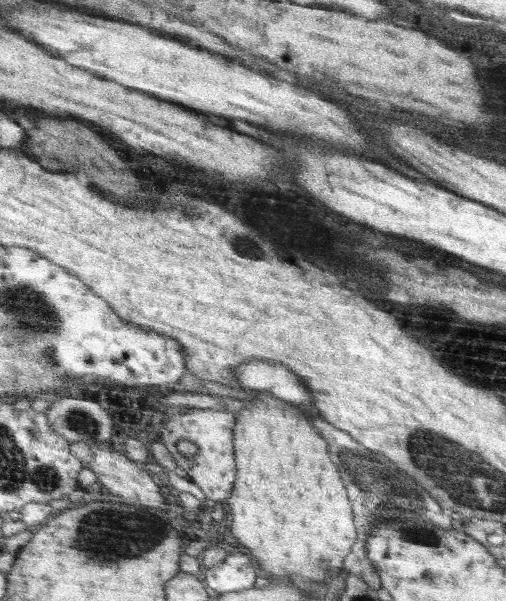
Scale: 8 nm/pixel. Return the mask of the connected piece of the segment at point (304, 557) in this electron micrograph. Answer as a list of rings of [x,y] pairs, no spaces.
[[[257,391],[257,399],[246,401],[243,410],[236,414],[236,436],[235,436],[235,457],[236,457],[236,482],[232,494],[226,500],[231,507],[231,532],[237,538],[240,549],[248,552],[257,563],[260,573],[273,581],[286,580],[291,574],[303,576],[307,580],[313,581],[317,585],[325,584],[327,579],[337,577],[344,568],[344,560],[351,554],[352,547],[355,546],[355,524],[353,524],[353,513],[351,512],[350,498],[347,498],[343,479],[340,476],[339,469],[331,459],[328,441],[319,433],[319,429],[312,424],[312,416],[307,416],[297,409],[293,408],[289,402],[275,397],[271,392]]]

